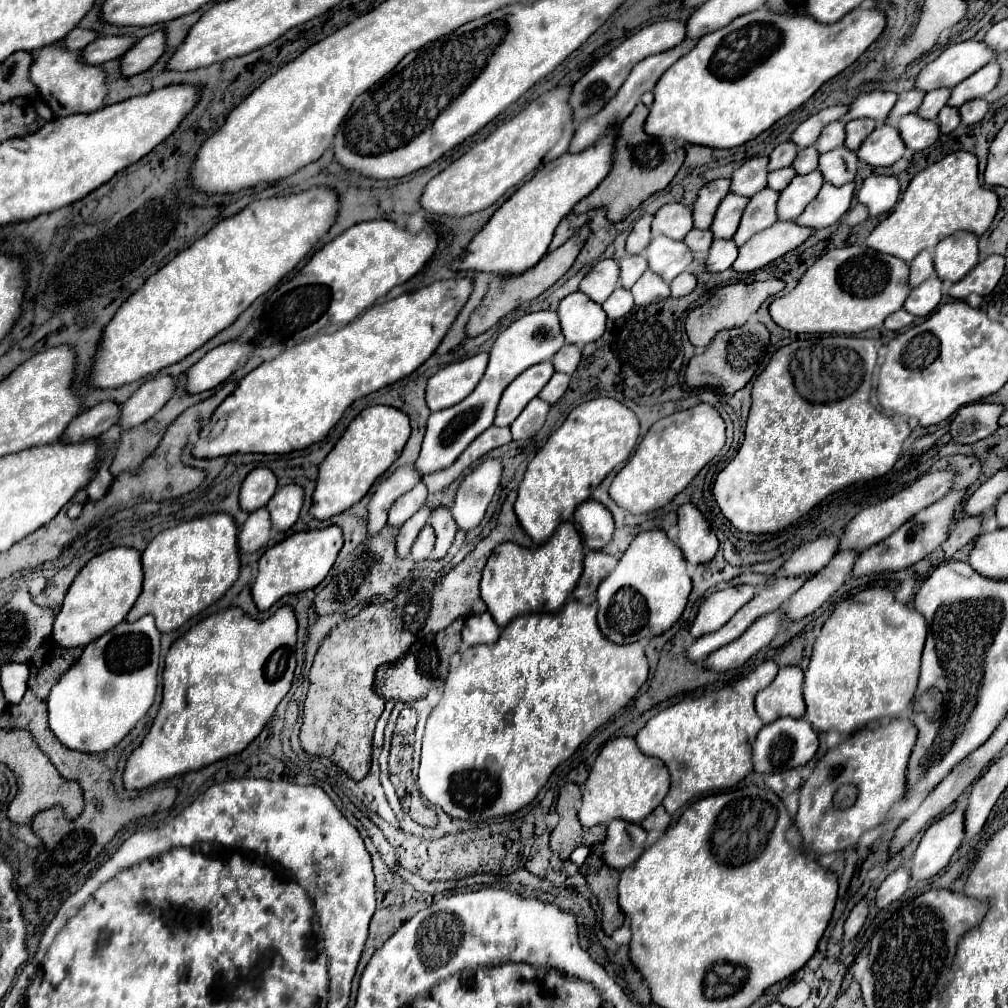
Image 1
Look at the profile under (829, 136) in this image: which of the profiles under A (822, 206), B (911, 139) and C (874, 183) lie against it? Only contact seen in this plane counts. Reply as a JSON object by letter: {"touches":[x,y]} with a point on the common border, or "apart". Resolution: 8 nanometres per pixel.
{"A":"apart","B":"apart","C":"apart"}

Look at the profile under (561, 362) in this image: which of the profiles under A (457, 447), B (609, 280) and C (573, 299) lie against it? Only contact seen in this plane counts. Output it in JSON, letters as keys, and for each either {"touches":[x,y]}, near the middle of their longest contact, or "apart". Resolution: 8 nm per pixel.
{"A":{"touches":[558,352]},"B":"apart","C":{"touches":[574,343]}}

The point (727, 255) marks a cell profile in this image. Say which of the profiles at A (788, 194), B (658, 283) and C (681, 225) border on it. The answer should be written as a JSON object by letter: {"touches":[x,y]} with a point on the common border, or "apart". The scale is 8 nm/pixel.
{"A":"apart","B":"apart","C":"apart"}

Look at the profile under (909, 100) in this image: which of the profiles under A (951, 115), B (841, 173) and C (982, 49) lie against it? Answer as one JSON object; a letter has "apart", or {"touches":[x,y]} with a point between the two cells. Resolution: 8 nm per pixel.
{"A":"apart","B":"apart","C":{"touches":[920,89]}}

